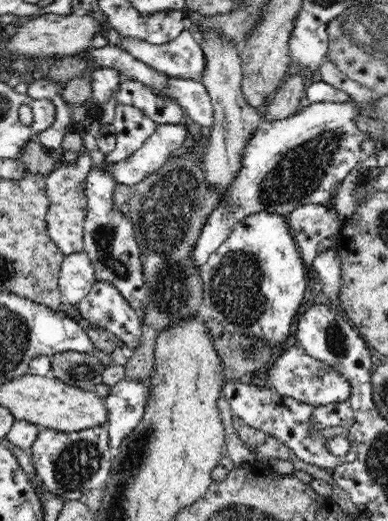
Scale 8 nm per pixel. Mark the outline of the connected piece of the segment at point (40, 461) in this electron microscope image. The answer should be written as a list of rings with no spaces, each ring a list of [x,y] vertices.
[[[105,426],[78,432],[42,429],[33,442],[29,454],[37,476],[46,484],[46,490],[65,498],[65,502],[79,501],[87,491],[104,489],[114,460],[114,452],[109,447],[109,432]]]

